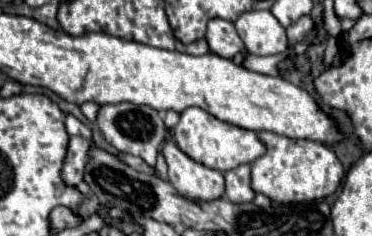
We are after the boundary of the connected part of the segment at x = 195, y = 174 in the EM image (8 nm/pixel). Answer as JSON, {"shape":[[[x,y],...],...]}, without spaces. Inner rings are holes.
{"shape":[[[169,129],[161,145],[161,153],[169,167],[169,181],[183,197],[193,201],[211,201],[223,197],[225,191],[223,173],[217,169],[209,169],[187,157],[173,141]]]}

